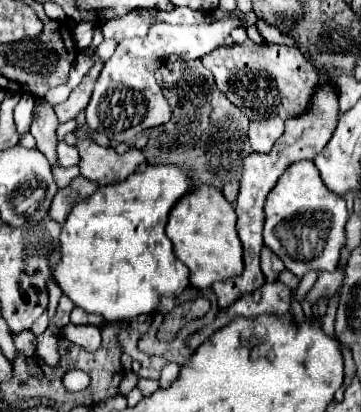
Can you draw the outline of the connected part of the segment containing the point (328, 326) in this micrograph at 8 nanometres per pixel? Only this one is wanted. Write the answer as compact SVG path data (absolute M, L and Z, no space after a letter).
M338 295L330 301L326 315L320 319L322 321L322 331L332 339L336 339L336 335L334 335L334 305L338 305Z

